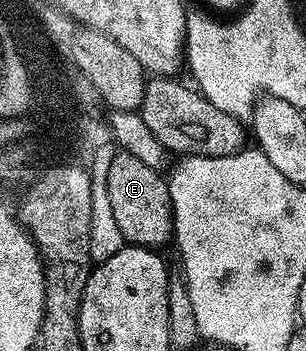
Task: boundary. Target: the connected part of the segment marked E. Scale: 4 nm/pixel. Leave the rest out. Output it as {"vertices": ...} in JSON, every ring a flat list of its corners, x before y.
{"vertices":[[118,152,118,155,115,153,113,157,110,159,110,167,108,168,108,180,106,183,108,184,108,200,112,200,112,210,114,215,116,216,116,220,122,226,122,237,125,239,127,243,136,245,136,246,149,246,151,248,162,248,162,245,165,244,166,238,168,242,168,235,173,231,174,228,174,211,170,206,170,188,165,177,162,178,160,176,161,173,157,169,149,167,148,164,144,164,144,162,138,159,136,156,125,153]]}

